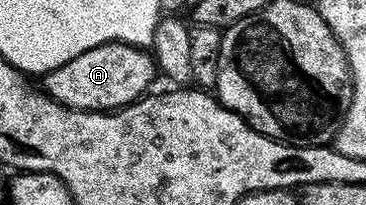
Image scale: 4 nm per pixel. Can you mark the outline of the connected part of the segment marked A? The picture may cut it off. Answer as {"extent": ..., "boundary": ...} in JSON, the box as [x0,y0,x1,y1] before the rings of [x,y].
{"extent":[41,43,157,111],"boundary":[[[103,43],[46,72],[41,87],[61,105],[78,111],[118,111],[136,102],[150,88],[147,86],[155,75],[157,64],[144,48],[133,47],[130,43]]]}

